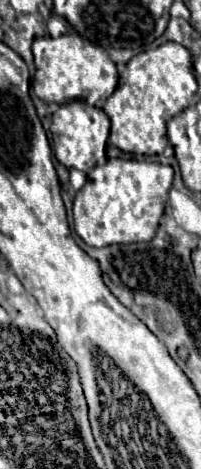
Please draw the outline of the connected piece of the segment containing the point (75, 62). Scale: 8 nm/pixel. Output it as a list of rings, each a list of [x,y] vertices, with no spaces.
[[[69,33],[69,35],[61,35],[61,37],[41,37],[33,41],[33,57],[35,57],[35,79],[33,79],[33,91],[39,99],[43,99],[45,103],[65,103],[71,99],[83,99],[89,105],[97,105],[103,103],[117,87],[117,67],[111,61],[111,57],[107,55],[105,49],[93,45],[93,43],[81,43],[81,35],[77,33]]]

